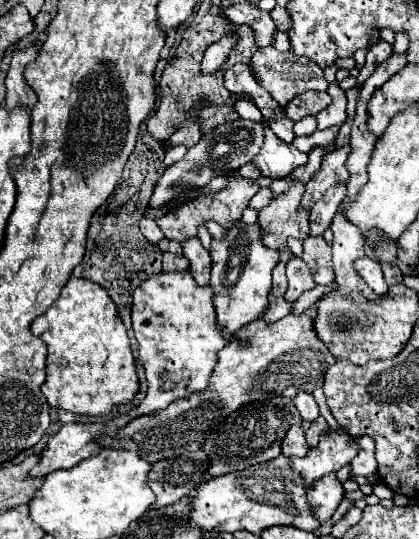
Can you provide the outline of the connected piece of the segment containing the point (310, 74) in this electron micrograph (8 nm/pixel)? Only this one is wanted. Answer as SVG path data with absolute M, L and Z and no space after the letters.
M264 47L252 55L252 63L254 63L256 79L260 79L260 85L280 105L288 105L288 101L292 101L296 95L300 95L304 91L310 91L310 89L326 91L328 89L324 71L320 67L316 67L316 63L312 63L310 59L304 59L302 55L292 55L292 51L281 52L278 49L272 49L272 47Z

